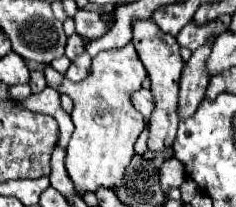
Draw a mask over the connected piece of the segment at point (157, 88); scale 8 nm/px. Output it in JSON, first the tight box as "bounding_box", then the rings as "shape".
{"bounding_box":[131,20,183,152],"shape":[[[135,20],[131,24],[131,28],[133,28],[133,46],[147,70],[147,76],[151,80],[151,94],[155,98],[155,110],[149,118],[147,146],[151,152],[163,152],[173,146],[173,140],[177,134],[177,124],[179,124],[177,104],[179,104],[179,78],[181,78],[181,70],[183,70],[179,44],[171,34],[161,32],[153,20]]]}

